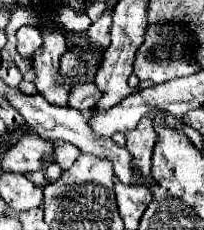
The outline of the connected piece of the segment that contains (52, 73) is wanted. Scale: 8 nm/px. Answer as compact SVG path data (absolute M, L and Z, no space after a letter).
M44 26L40 30L44 44L32 56L32 68L36 72L34 86L36 90L56 106L68 106L68 92L70 86L58 86L58 62L60 56L66 52L66 36L60 28Z

